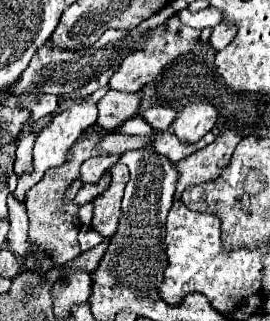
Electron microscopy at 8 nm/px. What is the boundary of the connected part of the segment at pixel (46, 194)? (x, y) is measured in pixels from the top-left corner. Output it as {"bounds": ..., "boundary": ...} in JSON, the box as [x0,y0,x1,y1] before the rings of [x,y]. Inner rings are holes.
{"bounds":[25,129,117,265],"boundary":[[[87,129],[87,131],[83,131],[81,139],[77,139],[75,145],[73,145],[71,159],[61,167],[47,169],[43,179],[25,193],[25,205],[27,205],[27,213],[29,213],[29,241],[39,245],[45,251],[51,251],[55,265],[69,263],[75,257],[79,257],[79,253],[81,253],[79,243],[77,243],[79,205],[75,203],[75,195],[83,187],[83,181],[80,179],[80,167],[85,159],[103,155],[103,151],[97,149],[97,143],[109,133],[117,133],[117,129],[113,129],[113,131],[109,131],[109,129],[101,129],[101,131],[89,131]],[[83,135],[89,135],[89,137],[83,139]],[[51,207],[61,207],[61,209],[67,207],[67,211],[51,211]]]}

